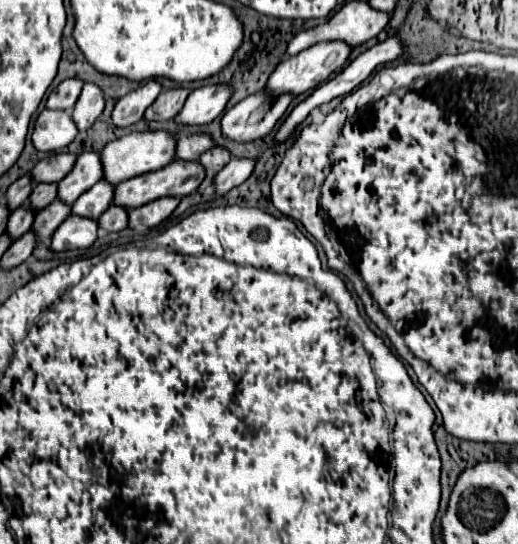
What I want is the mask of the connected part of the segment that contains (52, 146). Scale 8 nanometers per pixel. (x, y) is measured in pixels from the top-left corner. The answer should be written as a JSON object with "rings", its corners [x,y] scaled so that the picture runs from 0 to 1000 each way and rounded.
{"rings":[[[81,202],[66,232],[62,265],[77,279],[112,279],[127,272],[147,254],[147,246],[147,228],[127,206]]]}

